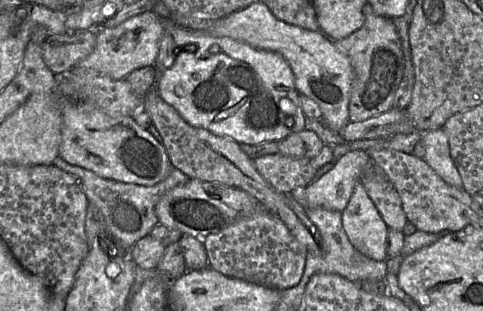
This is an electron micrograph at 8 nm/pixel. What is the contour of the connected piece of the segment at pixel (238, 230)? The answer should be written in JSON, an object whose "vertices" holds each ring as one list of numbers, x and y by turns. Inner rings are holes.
{"vertices":[[261,208,250,217,242,219,223,230,202,239,207,253,208,266,221,274,246,282,283,291,297,285,304,272,307,250,289,231,286,224,270,211]]}

